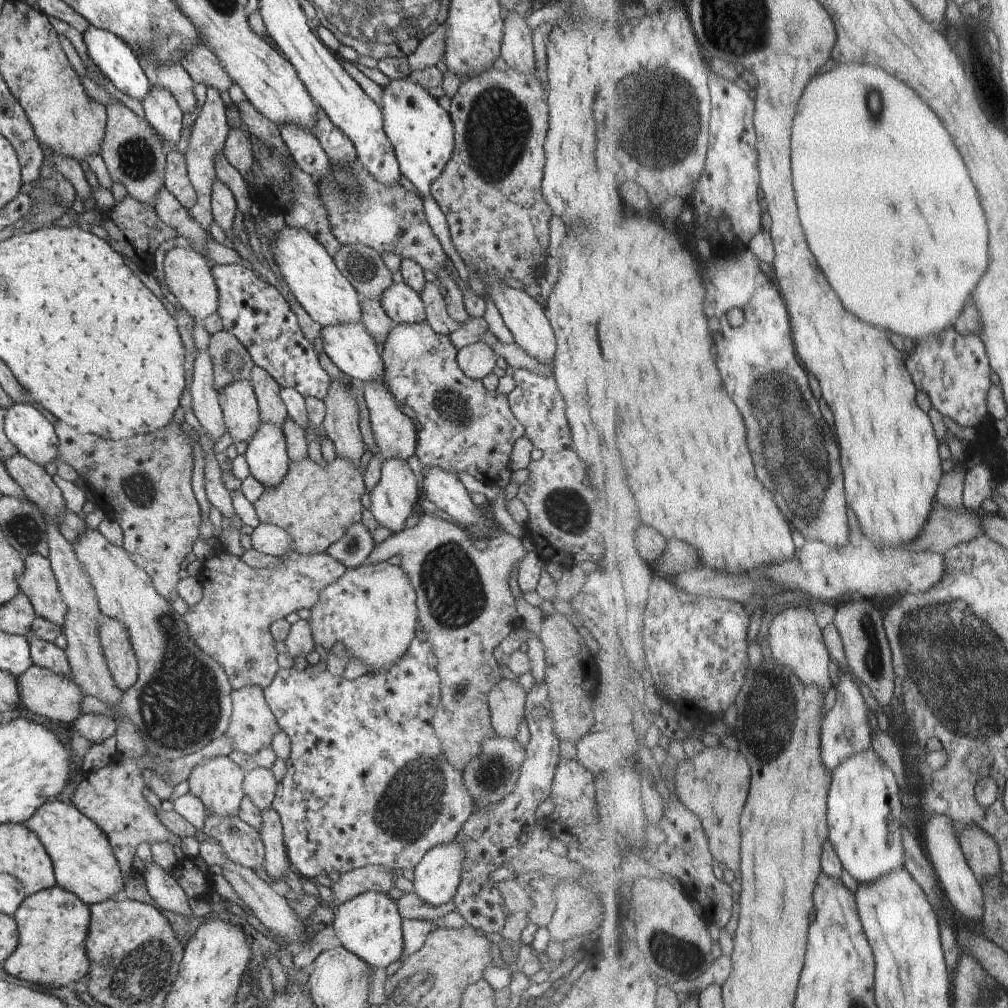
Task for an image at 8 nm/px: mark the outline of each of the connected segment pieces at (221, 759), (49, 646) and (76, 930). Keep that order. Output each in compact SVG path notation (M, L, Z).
M218 756L198 764L188 776L189 793L204 804L209 814L239 814L244 798L243 780L247 769L228 756Z
M32 630L26 632L33 664L71 678L72 671L65 650L60 649L54 642L42 640L33 634Z
M54 885L26 897L13 915L18 926L18 944L4 962L8 974L48 988L70 982L82 984L89 974L86 939L89 937L90 910L74 893Z

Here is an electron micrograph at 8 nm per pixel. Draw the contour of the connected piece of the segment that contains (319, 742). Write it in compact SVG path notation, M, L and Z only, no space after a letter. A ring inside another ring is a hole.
M417 622L415 632L408 650L400 660L396 660L390 668L384 668L380 672L365 672L354 680L346 680L344 676L333 675L326 668L322 672L310 670L298 671L294 667L290 669L279 668L274 680L263 689L264 696L272 714L276 717L279 730L282 730L290 739L290 756L286 761L286 776L280 780L272 806L280 814L283 826L284 846L288 853L288 860L294 872L302 878L315 881L316 876L326 876L330 872L344 874L355 868L368 865L386 867L388 870L414 870L422 857L435 846L448 844L457 838L468 817L474 811L474 800L464 786L462 773L458 772L442 754L440 740L435 734L435 726L432 719L440 706L442 698L440 692L440 678L438 676L438 658L432 652L432 644L428 640L426 630Z

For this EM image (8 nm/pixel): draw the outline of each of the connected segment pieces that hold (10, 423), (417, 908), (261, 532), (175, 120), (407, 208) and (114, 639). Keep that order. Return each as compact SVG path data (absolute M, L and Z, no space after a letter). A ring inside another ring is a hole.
M13 403L4 419L4 432L17 451L43 467L59 458L55 426L40 411Z
M414 892L404 894L396 902L398 912L403 919L433 921L447 916L450 914L450 910L456 910L455 903L452 900L440 906L428 906Z
M260 522L251 534L251 541L254 550L268 556L288 556L294 551L290 532L272 523Z
M151 84L142 101L143 114L164 145L175 147L182 134L183 112L166 88Z
M356 159L347 166L347 170L340 166L333 164L333 180L316 182L320 200L328 211L332 234L340 244L364 244L381 255L384 252L394 252L401 259L414 260L423 271L432 272L438 277L447 256L426 220L426 207L420 194L407 190L400 182L392 186L376 182L376 178L372 178L370 172Z
M104 618L100 627L100 646L110 674L120 690L130 688L138 678L138 660L130 636L120 620Z

